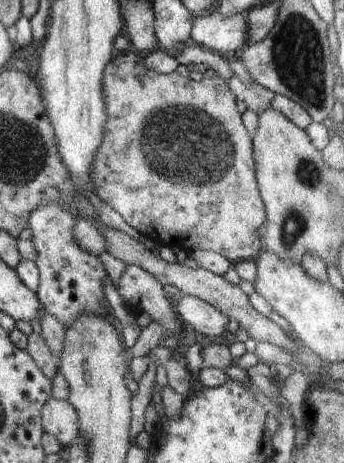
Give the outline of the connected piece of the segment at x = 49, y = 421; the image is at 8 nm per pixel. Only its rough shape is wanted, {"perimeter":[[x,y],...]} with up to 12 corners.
{"perimeter":[[51,397],[40,411],[42,428],[65,447],[78,441],[78,415]]}

